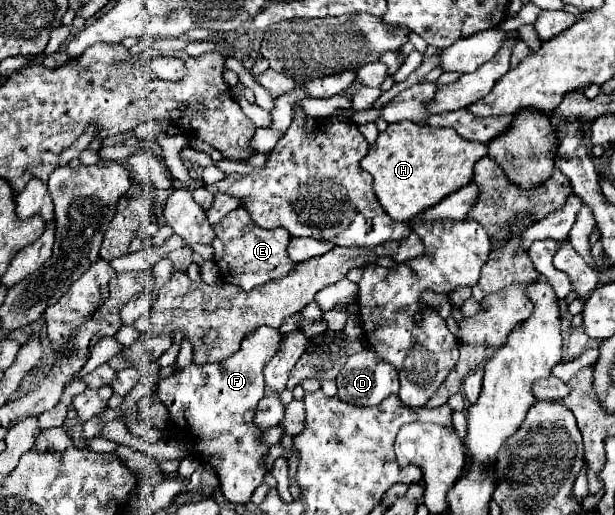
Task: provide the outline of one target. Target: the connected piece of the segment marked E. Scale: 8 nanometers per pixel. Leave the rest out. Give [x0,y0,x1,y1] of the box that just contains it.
[213,207,295,291]

